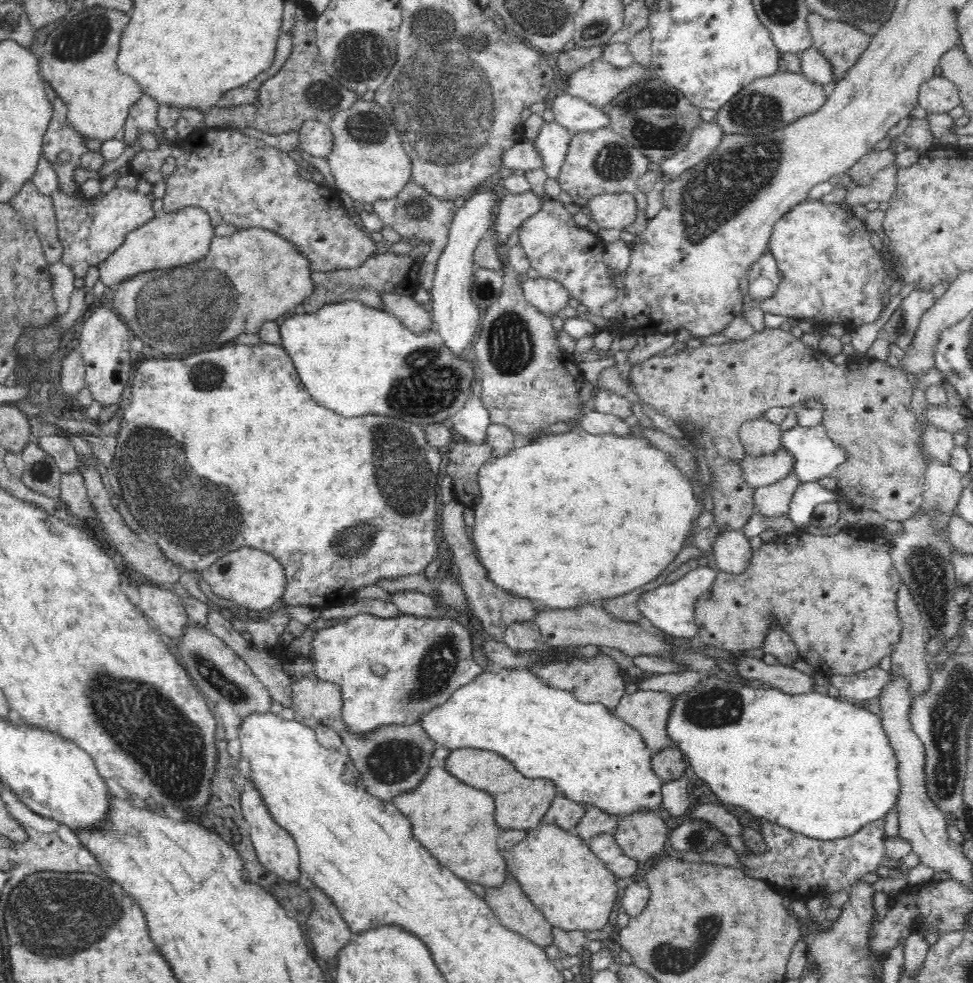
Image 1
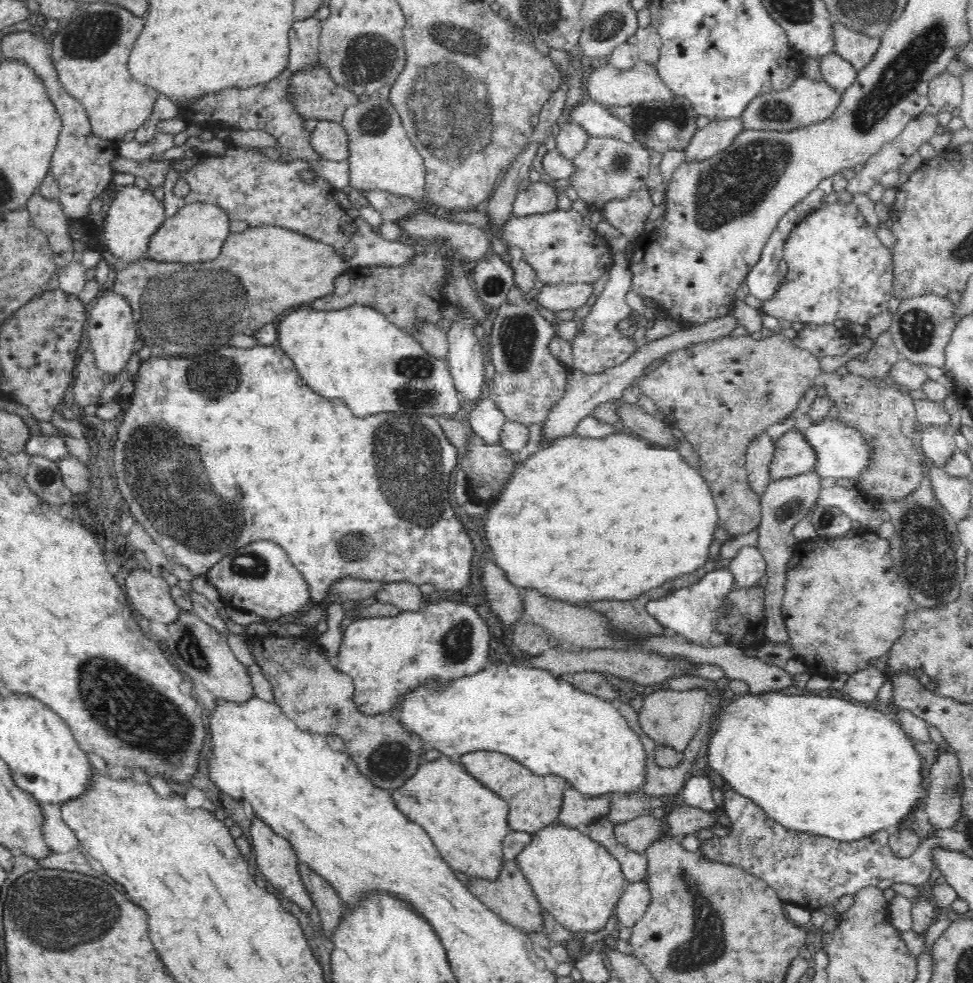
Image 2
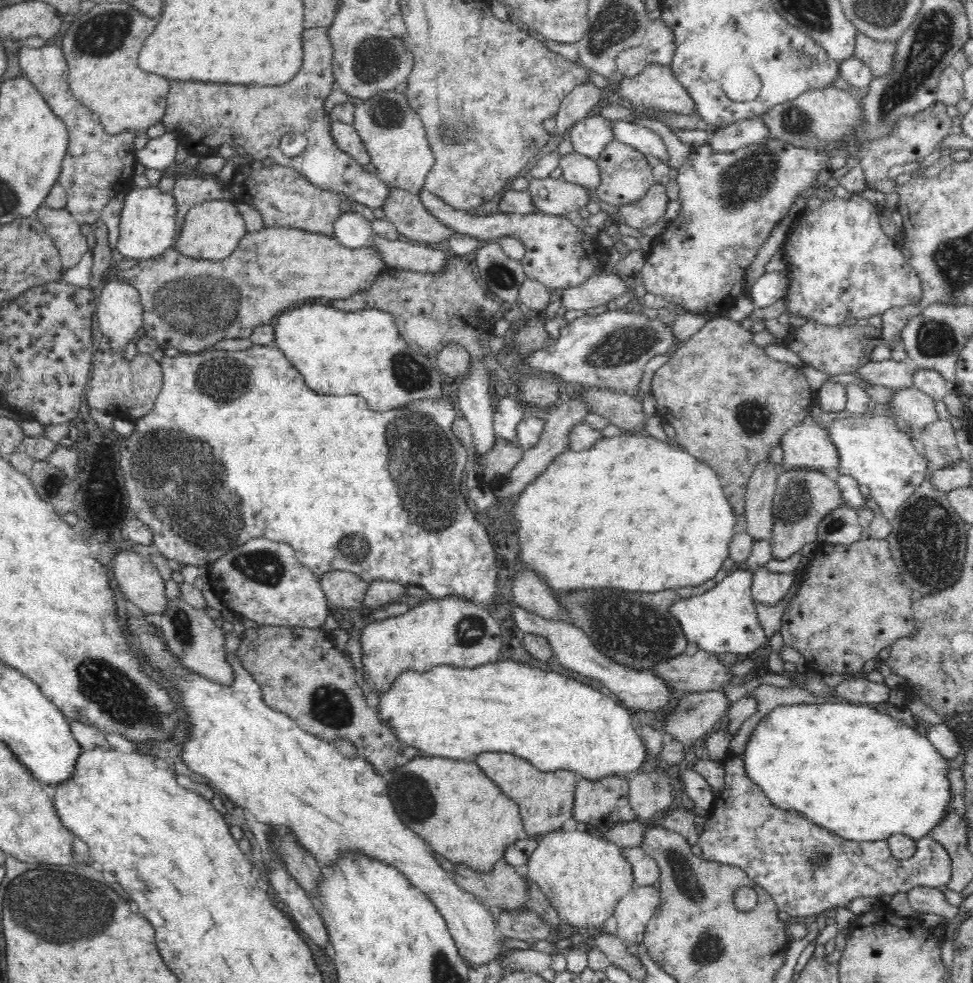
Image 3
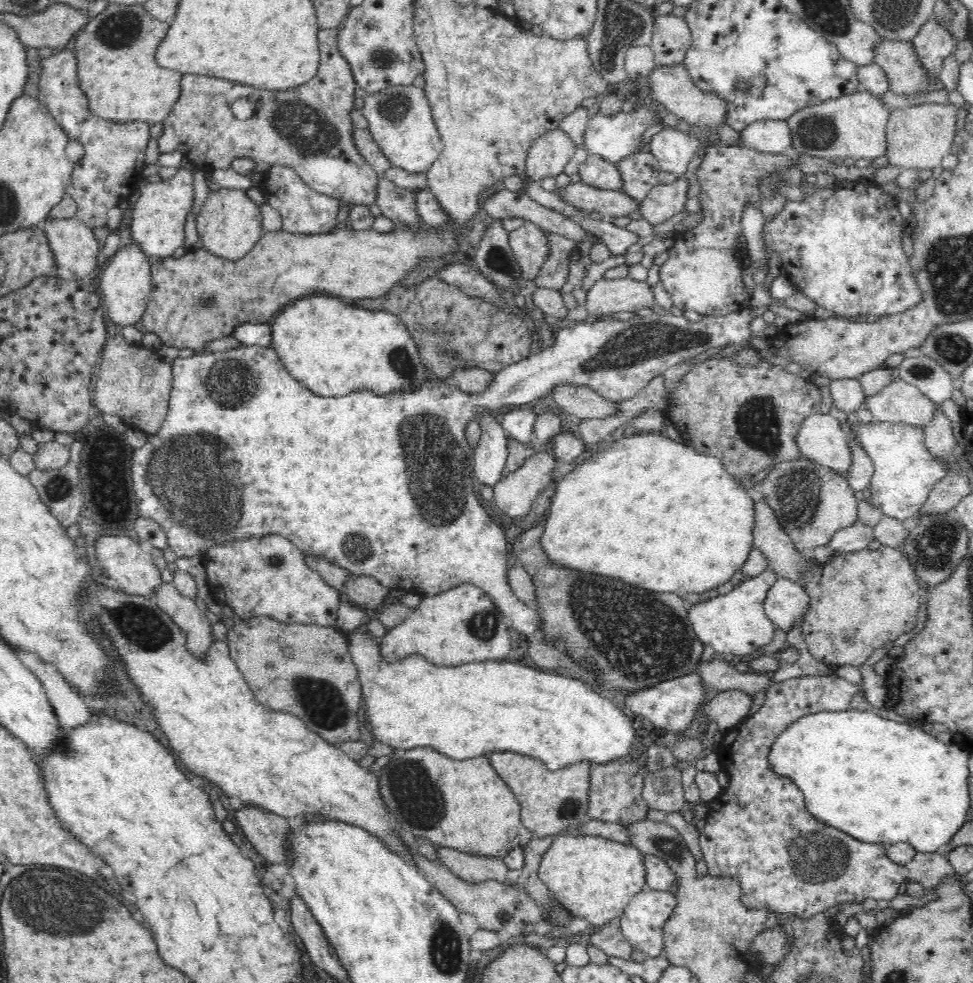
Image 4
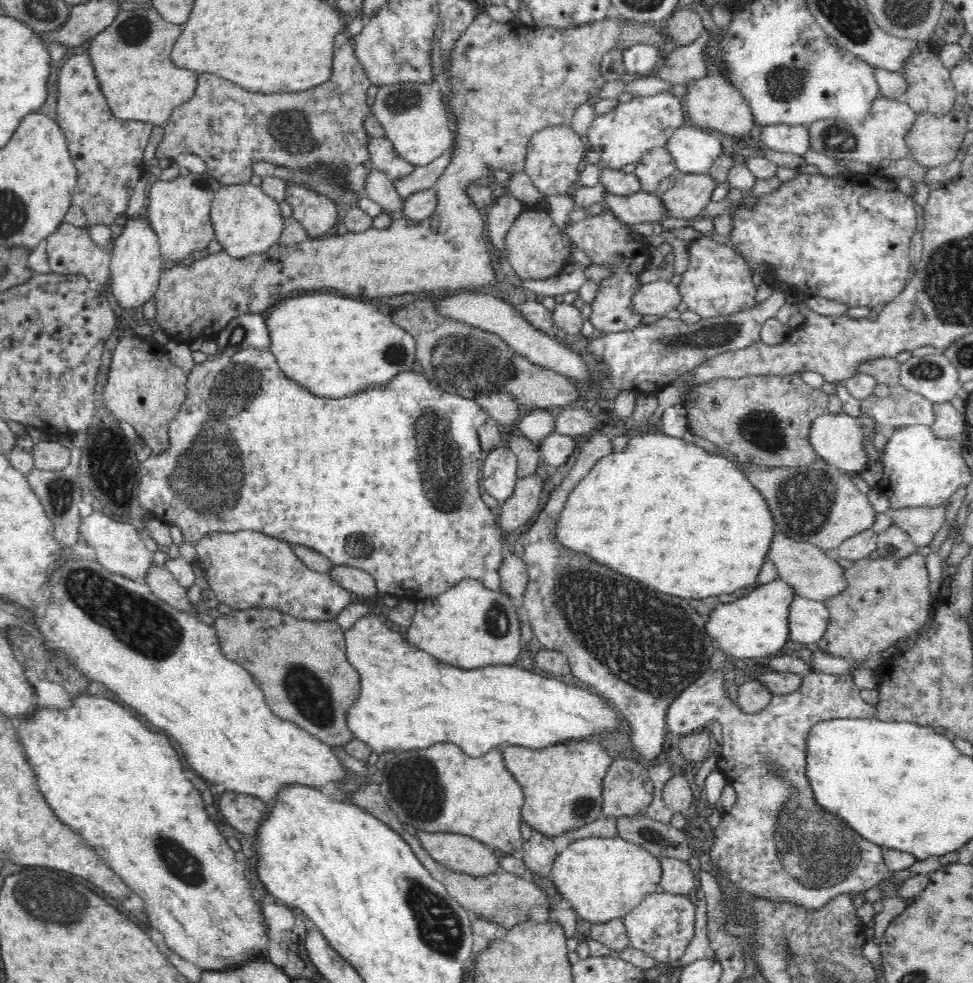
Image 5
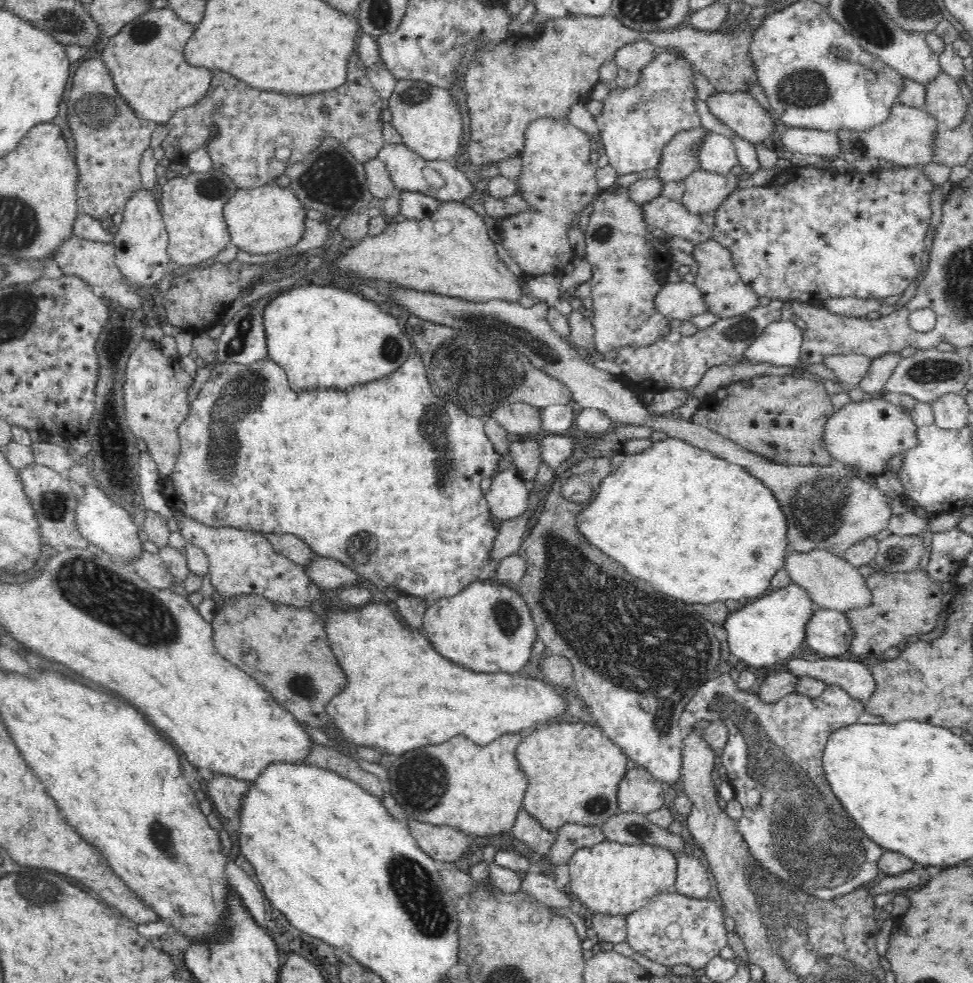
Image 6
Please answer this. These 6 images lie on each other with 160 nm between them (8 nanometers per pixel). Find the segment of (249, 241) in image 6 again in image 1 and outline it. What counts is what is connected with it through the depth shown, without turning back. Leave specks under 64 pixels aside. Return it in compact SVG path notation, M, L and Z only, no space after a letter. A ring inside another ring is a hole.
M184 207L170 213L162 211L152 220L126 234L122 246L112 251L98 267L99 279L105 286L111 287L140 273L148 274L154 270L170 269L198 261L210 250L211 239L215 237L214 227L210 223L210 215L202 207Z

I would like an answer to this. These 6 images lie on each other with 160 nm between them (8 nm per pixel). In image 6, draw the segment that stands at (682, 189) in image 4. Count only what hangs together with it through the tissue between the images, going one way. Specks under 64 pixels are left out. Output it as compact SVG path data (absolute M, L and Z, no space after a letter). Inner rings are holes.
M700 168L684 178L685 192L680 202L692 214L713 214L738 182L740 179L731 173L721 175Z

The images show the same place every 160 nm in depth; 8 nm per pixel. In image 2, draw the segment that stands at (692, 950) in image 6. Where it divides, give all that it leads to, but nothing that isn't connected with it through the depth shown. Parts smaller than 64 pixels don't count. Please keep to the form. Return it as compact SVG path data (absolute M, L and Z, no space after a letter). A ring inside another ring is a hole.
M646 881L628 884L615 908L618 924L631 928L647 911L651 901L651 890Z

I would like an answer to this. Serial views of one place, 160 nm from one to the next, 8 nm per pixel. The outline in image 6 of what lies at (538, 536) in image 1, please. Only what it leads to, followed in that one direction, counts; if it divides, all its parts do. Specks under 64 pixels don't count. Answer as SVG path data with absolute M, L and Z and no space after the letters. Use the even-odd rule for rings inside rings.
M670 438L652 442L652 446L635 455L626 455L626 460L620 464L618 470L614 470L608 478L604 478L598 494L592 496L592 504L583 506L578 512L575 524L578 532L590 540L596 548L606 552L610 558L618 560L632 576L648 580L654 590L664 592L668 596L674 596L686 604L710 604L710 602L726 602L727 600L740 600L740 598L758 598L770 591L770 579L783 567L786 554L789 550L789 542L786 528L786 515L782 512L782 505L774 498L774 493L763 485L758 478L749 474L742 466L730 461L718 458L713 452L702 450L692 446L682 439Z

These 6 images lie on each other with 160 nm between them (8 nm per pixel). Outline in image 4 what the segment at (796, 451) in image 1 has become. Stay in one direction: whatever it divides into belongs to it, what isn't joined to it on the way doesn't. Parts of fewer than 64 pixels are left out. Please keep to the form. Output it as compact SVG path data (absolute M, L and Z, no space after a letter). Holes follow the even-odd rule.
M859 419L852 423L848 436L856 437L856 441L870 455L875 472L868 488L871 492L871 504L883 515L906 520L916 515L922 503L928 498L930 490L943 480L950 470L947 466L932 457L924 443L923 427L906 423L880 422L862 423Z

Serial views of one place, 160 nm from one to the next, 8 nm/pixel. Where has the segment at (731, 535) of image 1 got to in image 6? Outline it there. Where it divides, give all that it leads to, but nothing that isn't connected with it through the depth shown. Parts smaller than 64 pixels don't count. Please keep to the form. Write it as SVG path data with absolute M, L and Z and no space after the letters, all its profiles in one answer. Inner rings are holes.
M815 605L811 620L806 622L806 647L825 658L846 656L850 638L850 623L844 613Z

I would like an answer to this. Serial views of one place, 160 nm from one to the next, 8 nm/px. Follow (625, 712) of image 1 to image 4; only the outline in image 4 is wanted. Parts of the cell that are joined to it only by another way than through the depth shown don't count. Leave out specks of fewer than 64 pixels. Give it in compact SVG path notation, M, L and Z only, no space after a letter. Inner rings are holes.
M732 689L718 693L710 700L704 700L700 714L705 714L707 720L715 722L720 732L738 724L750 715L752 695L744 691Z

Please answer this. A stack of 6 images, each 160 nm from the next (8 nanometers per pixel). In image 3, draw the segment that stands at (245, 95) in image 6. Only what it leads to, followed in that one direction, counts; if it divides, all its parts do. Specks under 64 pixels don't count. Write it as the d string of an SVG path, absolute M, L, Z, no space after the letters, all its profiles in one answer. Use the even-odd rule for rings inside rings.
M324 26L306 27L302 30L302 66L292 80L272 88L270 96L260 94L256 86L234 86L234 84L214 84L214 82L172 82L161 123L168 133L176 134L178 142L191 152L195 144L204 144L212 151L224 142L231 147L242 146L246 152L245 155L250 159L271 158L274 163L291 166L294 170L300 171L308 182L321 187L322 190L333 190L351 202L356 201L372 209L382 208L389 196L389 187L382 182L380 177L376 177L368 166L361 165L350 155L342 152L336 146L334 137L331 137L334 117L324 113L324 100L330 96L335 80L331 69L333 50L327 35L328 27ZM297 132L306 135L308 144L297 156L287 157L279 149L280 140L285 134Z

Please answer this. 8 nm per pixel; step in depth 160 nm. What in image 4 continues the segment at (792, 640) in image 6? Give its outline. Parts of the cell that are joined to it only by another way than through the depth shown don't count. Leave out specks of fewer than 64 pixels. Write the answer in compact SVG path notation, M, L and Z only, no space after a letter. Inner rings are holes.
M769 567L761 574L741 581L729 593L712 596L708 602L692 606L688 618L698 639L704 644L710 644L716 654L736 656L750 655L761 646L770 644L776 626L765 614L764 600L776 578L776 572Z

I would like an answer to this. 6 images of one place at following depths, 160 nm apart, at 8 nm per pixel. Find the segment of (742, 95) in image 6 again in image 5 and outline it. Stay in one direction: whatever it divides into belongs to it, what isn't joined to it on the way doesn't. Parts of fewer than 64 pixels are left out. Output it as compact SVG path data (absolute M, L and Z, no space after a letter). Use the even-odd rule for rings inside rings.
M710 73L704 78L696 78L684 85L687 88L687 97L681 100L693 126L708 129L709 131L717 130L731 137L738 137L741 140L754 138L759 127L754 126L754 117L751 116L750 105L746 104L742 93L726 82L722 75Z

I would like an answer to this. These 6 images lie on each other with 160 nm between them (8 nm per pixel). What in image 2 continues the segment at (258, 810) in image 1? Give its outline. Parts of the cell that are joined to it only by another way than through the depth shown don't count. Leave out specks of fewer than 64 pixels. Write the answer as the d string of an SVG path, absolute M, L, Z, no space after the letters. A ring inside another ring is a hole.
M257 817L251 820L250 826L250 843L252 851L255 853L256 868L266 881L273 884L284 896L286 896L293 904L296 904L304 913L312 910L312 899L303 885L298 871L297 854L293 846L286 841L286 838L279 836L272 830L272 827L266 825Z

